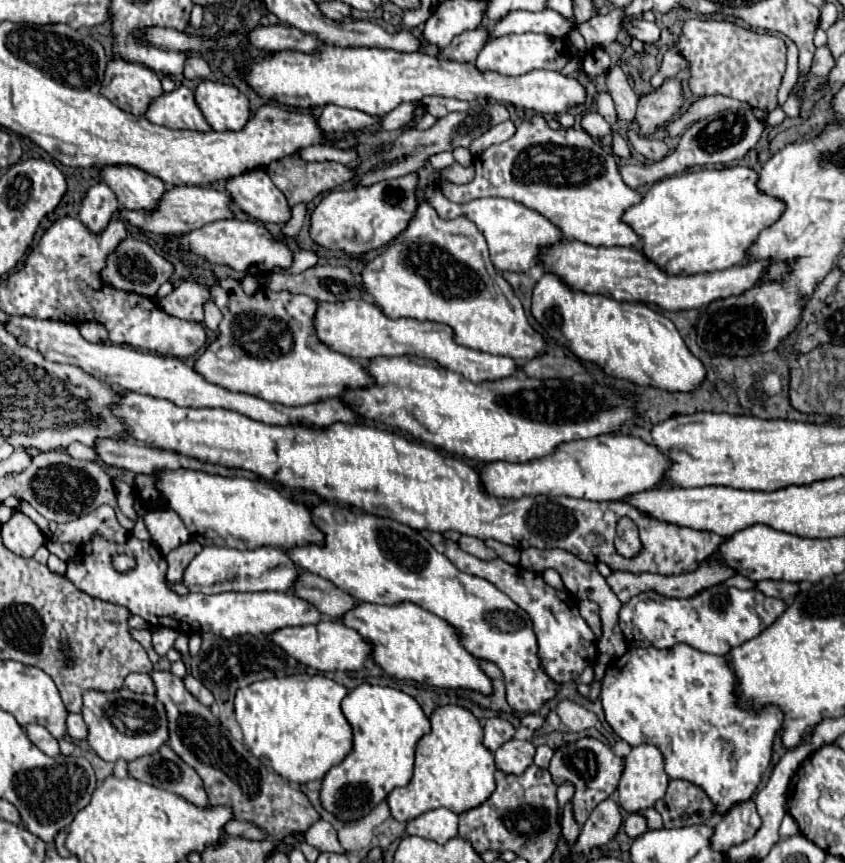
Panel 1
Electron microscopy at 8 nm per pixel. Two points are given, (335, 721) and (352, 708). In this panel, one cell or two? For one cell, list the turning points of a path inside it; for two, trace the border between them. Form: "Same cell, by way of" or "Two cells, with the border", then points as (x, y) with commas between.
Two cells, with the border (343, 760), (353, 751), (354, 746), (353, 729), (350, 727), (349, 720), (345, 718), (341, 708), (341, 704), (345, 696), (349, 694), (350, 688)

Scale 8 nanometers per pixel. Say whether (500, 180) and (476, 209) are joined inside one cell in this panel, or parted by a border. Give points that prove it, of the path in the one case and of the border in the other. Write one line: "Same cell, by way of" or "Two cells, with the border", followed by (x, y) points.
Two cells, with the border (437, 184), (441, 186), (446, 199), (456, 203), (464, 204), (484, 197), (510, 198), (543, 215)

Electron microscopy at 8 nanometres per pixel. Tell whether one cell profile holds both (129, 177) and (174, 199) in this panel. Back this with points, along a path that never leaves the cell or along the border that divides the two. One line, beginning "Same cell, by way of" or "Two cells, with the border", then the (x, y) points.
Two cells, with the border (121, 208), (146, 212), (147, 214), (156, 212), (160, 208), (161, 200), (169, 188)

